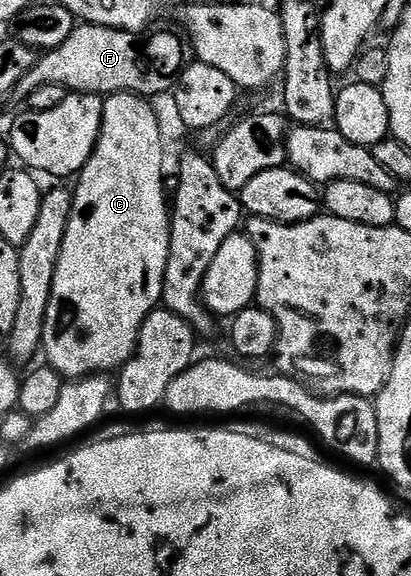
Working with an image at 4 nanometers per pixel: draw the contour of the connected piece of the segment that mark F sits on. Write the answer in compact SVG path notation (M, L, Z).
M78 24L59 47L42 52L35 67L19 79L16 96L28 99L35 87L58 85L69 93L136 93L154 99L176 86L181 72L191 57L191 46L186 34L176 24L166 29L150 28L132 33L102 25Z

